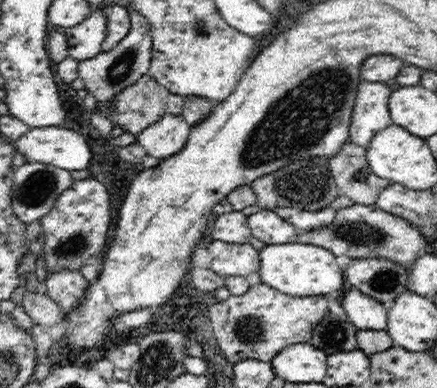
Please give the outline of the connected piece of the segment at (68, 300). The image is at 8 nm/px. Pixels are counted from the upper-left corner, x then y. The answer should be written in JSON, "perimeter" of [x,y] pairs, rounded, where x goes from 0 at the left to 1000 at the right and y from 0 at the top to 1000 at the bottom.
{"perimeter":[[[137,693],[108,706],[98,742],[146,804],[158,807],[181,786],[181,773],[199,745],[199,724],[181,696]]]}

